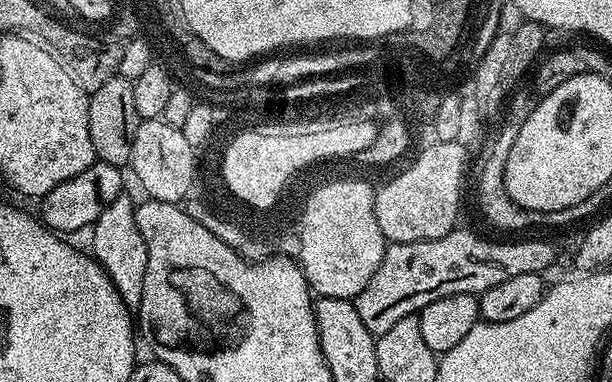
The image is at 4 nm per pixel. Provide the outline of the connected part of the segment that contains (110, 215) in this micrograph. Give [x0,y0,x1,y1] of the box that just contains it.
[90,194,148,310]

